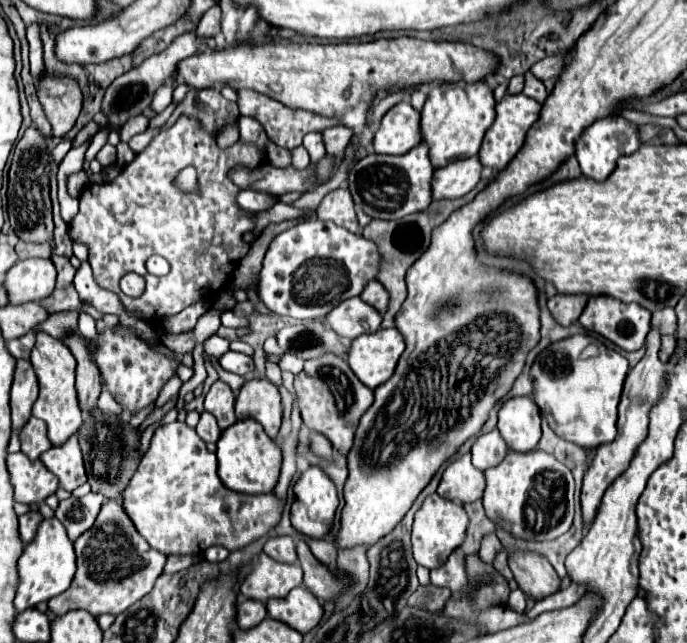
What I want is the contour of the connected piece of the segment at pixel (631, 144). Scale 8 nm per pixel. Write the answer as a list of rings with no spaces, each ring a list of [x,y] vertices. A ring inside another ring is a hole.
[[[612,116],[596,120],[592,126],[588,126],[582,136],[576,142],[576,158],[580,162],[582,174],[594,180],[606,180],[610,172],[616,168],[616,160],[620,156],[632,154],[640,148],[640,136],[638,126],[632,124],[621,116]]]

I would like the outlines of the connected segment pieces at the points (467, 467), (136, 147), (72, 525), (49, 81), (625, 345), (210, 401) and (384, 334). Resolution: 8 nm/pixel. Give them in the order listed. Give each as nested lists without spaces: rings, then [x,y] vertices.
[[[464,454],[444,470],[438,494],[452,502],[464,504],[482,498],[484,488],[486,488],[484,472],[472,466],[470,454]]]
[[[148,128],[146,132],[136,134],[134,138],[130,138],[130,142],[128,142],[128,144],[130,144],[130,148],[138,154],[138,152],[142,152],[142,150],[150,144],[150,140],[152,140],[154,136],[156,136],[156,130],[150,130],[150,128]]]
[[[90,492],[84,498],[74,498],[70,496],[68,500],[62,500],[60,506],[56,508],[56,518],[64,524],[68,538],[76,542],[80,534],[84,534],[88,528],[92,528],[100,508],[102,508],[104,496]]]
[[[44,76],[36,88],[44,114],[52,124],[52,136],[64,138],[82,110],[82,92],[78,84],[74,84],[74,80],[54,80],[52,76]]]
[[[590,296],[586,308],[580,316],[580,324],[588,332],[596,332],[596,334],[604,336],[606,340],[620,346],[622,350],[634,352],[644,346],[646,334],[650,332],[650,318],[652,318],[652,314],[638,304],[622,304],[622,302],[608,298],[608,296]]]
[[[216,380],[212,384],[212,388],[208,390],[206,394],[206,400],[204,400],[204,408],[208,412],[212,412],[218,420],[218,426],[222,430],[230,428],[230,424],[236,422],[236,416],[234,416],[234,392],[228,384],[224,384],[222,380]]]
[[[382,328],[374,334],[362,334],[352,340],[348,364],[360,382],[374,390],[394,374],[402,352],[404,338],[398,328]]]

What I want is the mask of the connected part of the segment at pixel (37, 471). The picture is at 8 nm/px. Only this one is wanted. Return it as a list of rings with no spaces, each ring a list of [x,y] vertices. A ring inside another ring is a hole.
[[[24,452],[8,454],[6,466],[12,478],[16,502],[40,504],[58,488],[58,478],[40,460],[30,460]]]

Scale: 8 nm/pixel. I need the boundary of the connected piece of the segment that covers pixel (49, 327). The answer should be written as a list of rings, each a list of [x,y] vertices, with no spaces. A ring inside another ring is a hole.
[[[68,310],[68,312],[50,314],[48,320],[38,326],[38,330],[44,330],[46,334],[62,340],[66,332],[72,334],[74,330],[78,330],[78,310]]]

